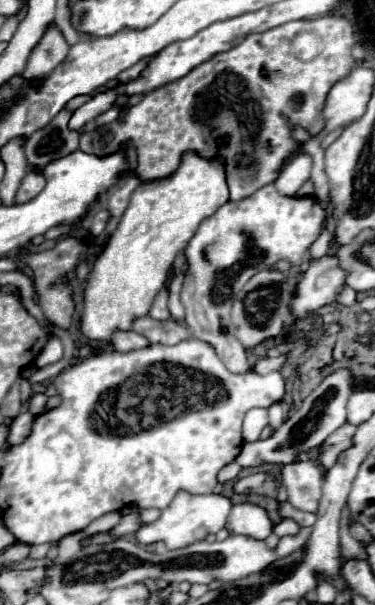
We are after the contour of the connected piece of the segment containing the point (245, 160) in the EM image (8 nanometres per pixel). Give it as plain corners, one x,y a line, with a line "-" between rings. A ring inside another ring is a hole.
322,16
316,20
296,20
288,22
284,26
272,28
262,34
250,34
246,40
238,46
234,46
228,52
216,54
212,60
200,64
180,80
168,82
152,92
146,94
146,98
132,106
126,112
126,122
116,120
108,126
98,128
92,134
92,146
94,154
106,156
116,152
118,148
124,148
126,142
132,138
136,152
138,152
138,176
142,180
156,180
172,174
182,158
184,150
196,150
200,156
212,158
212,156
224,156
226,158
226,172
228,172
228,188
230,188
230,200
242,200
250,194
254,194
258,188
274,182
278,174
284,168
286,158
300,146
296,140
292,140
290,126
298,124
306,128
312,136
316,136
322,126
322,108
328,90
332,84
342,80
356,64
352,58
352,46
354,46
354,26
346,18
338,16
-
262,68
268,68
268,76
264,78
260,74
-
218,136
230,136
230,144
218,146

